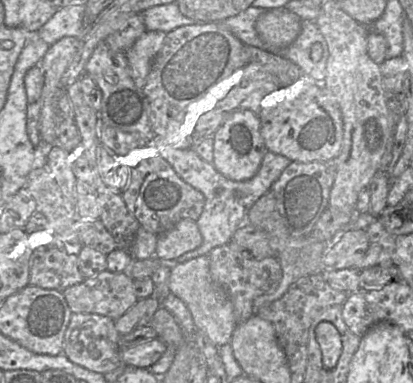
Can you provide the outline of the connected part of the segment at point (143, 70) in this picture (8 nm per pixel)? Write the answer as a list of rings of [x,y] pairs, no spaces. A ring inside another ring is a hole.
[[[147,31],[125,52],[130,75],[139,88],[143,88],[156,54],[163,45],[166,34]]]

